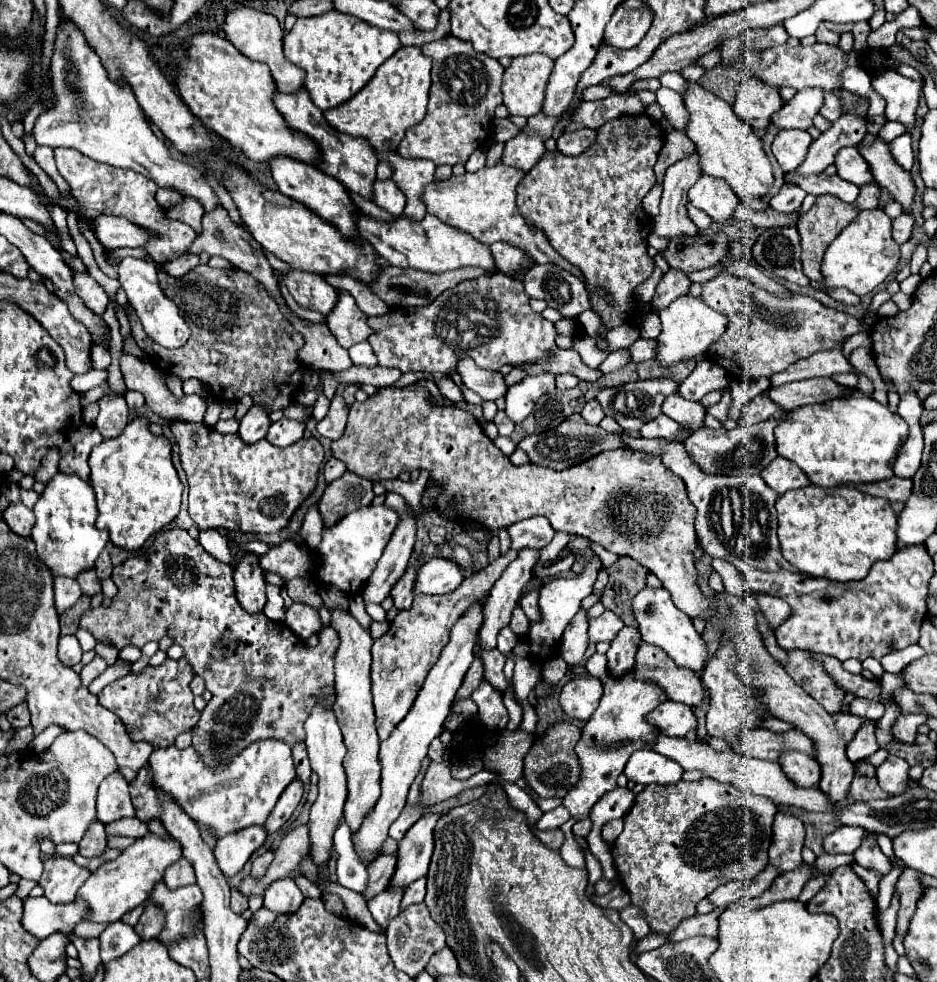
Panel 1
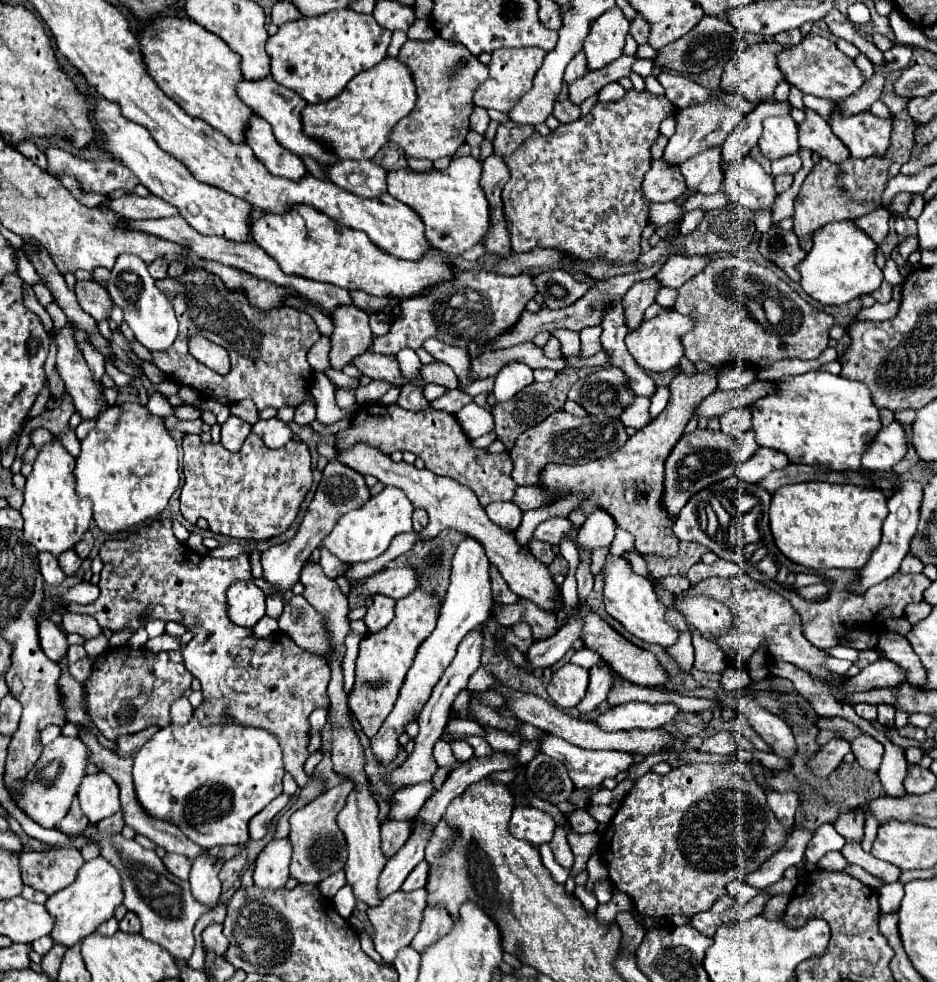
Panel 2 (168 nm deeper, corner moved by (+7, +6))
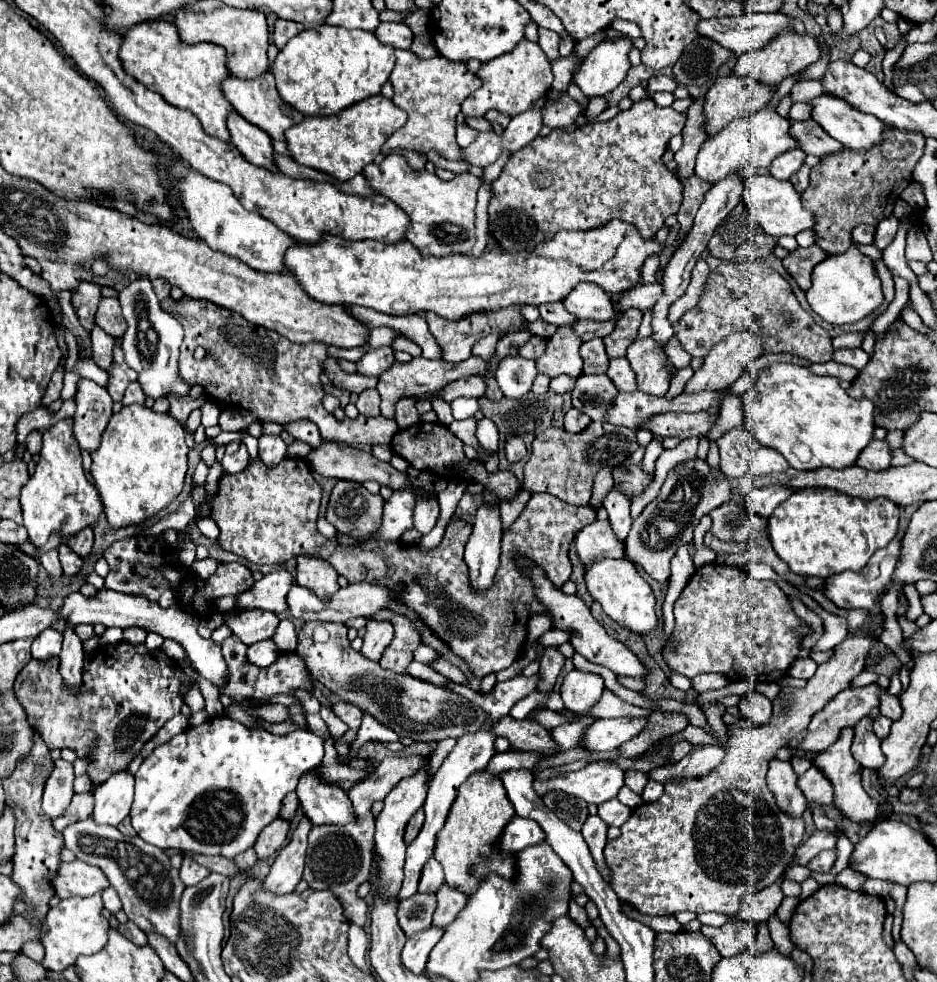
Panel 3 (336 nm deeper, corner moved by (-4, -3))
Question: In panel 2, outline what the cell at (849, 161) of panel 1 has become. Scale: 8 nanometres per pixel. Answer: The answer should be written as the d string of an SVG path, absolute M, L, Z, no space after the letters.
M806 110L804 122L798 124L798 144L802 148L818 152L830 162L844 162L850 156L848 148L834 136L828 122L814 110Z

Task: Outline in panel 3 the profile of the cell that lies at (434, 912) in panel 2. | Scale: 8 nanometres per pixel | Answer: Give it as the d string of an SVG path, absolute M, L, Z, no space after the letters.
M443 885L435 895L437 895L437 911L433 915L433 925L445 929L461 913L463 905L467 903L467 897L463 897L459 889L449 885Z

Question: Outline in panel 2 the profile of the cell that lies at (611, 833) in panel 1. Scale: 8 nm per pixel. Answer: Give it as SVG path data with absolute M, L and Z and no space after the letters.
M588 804L586 810L590 812L592 818L596 818L598 822L604 822L604 824L608 824L616 812L612 806L594 806L594 804Z

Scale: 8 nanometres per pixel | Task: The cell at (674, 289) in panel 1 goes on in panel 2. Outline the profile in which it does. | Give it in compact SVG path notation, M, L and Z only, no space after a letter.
M642 280L640 284L634 284L622 298L622 306L624 306L624 316L626 316L626 326L628 330L636 330L640 326L640 322L644 320L644 310L654 304L656 292L660 288L656 288L656 284L652 284L652 280Z

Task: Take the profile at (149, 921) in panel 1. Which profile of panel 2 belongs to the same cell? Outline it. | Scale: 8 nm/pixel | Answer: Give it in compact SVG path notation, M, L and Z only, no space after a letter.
M126 912L126 916L120 920L120 930L122 932L130 932L130 934L136 934L140 932L140 920L134 912Z

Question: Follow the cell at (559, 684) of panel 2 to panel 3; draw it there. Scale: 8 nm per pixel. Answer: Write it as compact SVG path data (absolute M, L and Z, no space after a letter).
M571 671L565 675L561 685L561 697L565 703L565 709L573 713L583 713L591 709L603 693L605 685L601 675L585 673L585 671Z

